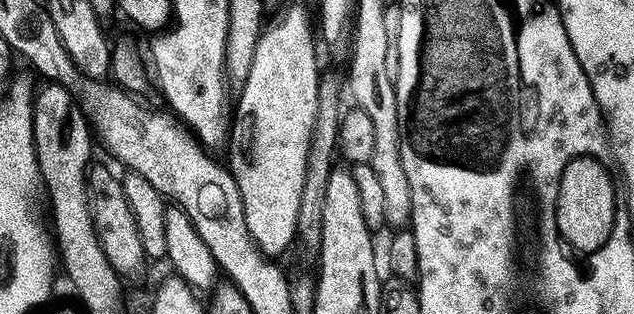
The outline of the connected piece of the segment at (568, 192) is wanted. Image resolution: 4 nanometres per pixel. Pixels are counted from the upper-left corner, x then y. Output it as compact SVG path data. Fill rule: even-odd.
M572 157L556 187L553 213L559 235L578 253L605 245L615 229L615 188L606 168L593 158Z

